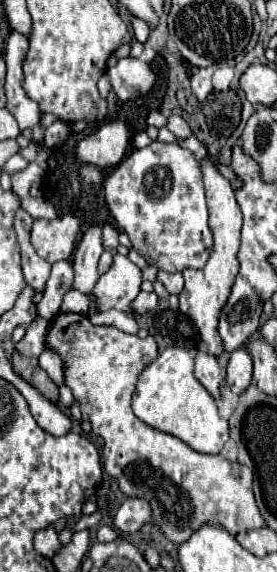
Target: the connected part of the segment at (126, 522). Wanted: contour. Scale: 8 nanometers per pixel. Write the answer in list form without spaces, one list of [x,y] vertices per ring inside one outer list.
[[[127,498],[113,518],[113,528],[121,534],[133,534],[143,528],[145,522],[151,520],[151,508],[147,500]]]

